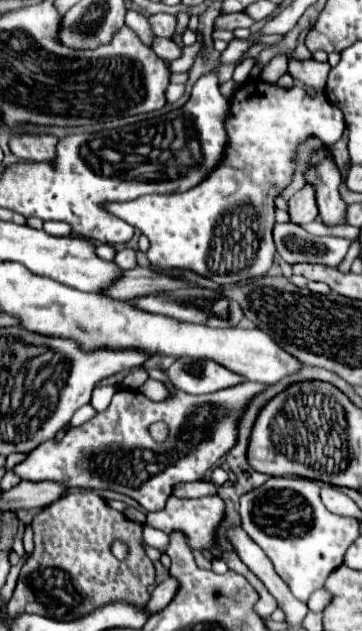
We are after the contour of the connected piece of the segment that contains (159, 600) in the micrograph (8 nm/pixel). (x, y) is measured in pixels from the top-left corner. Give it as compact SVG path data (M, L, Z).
M168 576L164 582L160 582L160 584L154 588L154 592L152 592L152 596L150 596L148 604L146 604L146 610L150 610L150 614L160 612L160 610L166 608L166 604L174 598L176 590L178 590L178 582Z

